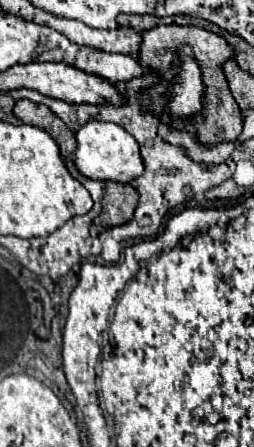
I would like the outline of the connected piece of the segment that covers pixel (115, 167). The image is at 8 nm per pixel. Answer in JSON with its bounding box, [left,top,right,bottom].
[75,120,143,182]

